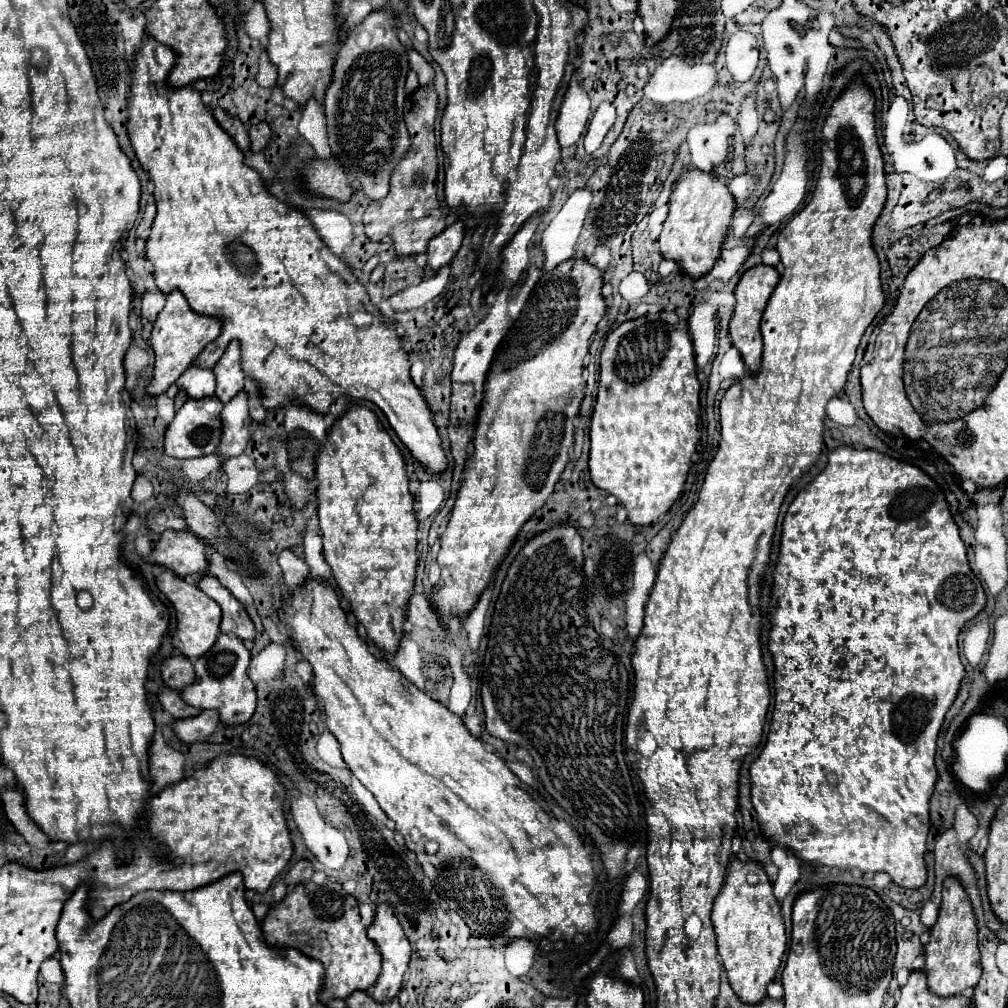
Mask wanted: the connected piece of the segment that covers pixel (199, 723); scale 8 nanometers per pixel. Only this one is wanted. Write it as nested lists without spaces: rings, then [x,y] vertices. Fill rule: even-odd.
[[[206,709],[206,711],[200,711],[196,717],[192,719],[180,719],[180,721],[174,721],[172,729],[174,733],[184,741],[184,743],[196,743],[196,741],[202,741],[204,737],[212,735],[218,727],[220,719],[218,719],[218,711],[212,711],[212,709]]]

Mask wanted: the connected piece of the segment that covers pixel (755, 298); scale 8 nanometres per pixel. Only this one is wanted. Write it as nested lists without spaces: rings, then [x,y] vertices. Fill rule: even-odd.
[[[758,265],[758,267],[752,267],[748,269],[740,283],[736,285],[736,307],[734,307],[734,317],[730,321],[730,337],[732,337],[732,343],[734,347],[740,351],[742,359],[744,359],[744,365],[746,365],[746,371],[748,373],[758,373],[760,371],[760,363],[762,363],[762,335],[760,335],[760,319],[762,319],[762,313],[764,313],[764,307],[772,295],[772,291],[776,289],[776,283],[780,281],[780,273],[776,271],[776,267],[770,267],[770,265]]]

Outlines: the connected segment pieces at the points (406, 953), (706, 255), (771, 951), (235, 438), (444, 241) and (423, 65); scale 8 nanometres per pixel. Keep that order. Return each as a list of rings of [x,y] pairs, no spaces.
[[[388,903],[378,905],[376,919],[368,927],[368,937],[376,943],[382,955],[382,973],[374,985],[372,997],[378,1003],[392,1001],[402,989],[404,973],[412,955],[412,945],[408,943],[398,919]]]
[[[686,169],[684,177],[676,183],[676,189],[672,191],[668,205],[670,213],[658,237],[662,257],[676,261],[678,267],[692,279],[706,277],[720,257],[730,219],[736,211],[726,183],[700,169]]]
[[[730,861],[726,883],[714,899],[712,925],[730,987],[742,1003],[760,1003],[766,997],[768,983],[780,969],[782,955],[786,951],[786,933],[780,905],[772,893],[772,885],[768,883],[762,865],[754,861]]]
[[[240,393],[230,403],[226,403],[220,419],[224,419],[224,431],[220,437],[220,451],[216,451],[216,455],[224,463],[244,453],[250,441],[250,415],[246,393]]]
[[[452,223],[440,235],[432,237],[428,243],[428,265],[432,269],[440,269],[450,263],[462,245],[462,239],[464,223]]]
[[[408,49],[408,57],[410,57],[410,67],[418,73],[420,85],[422,85],[422,87],[430,85],[432,79],[434,79],[434,69],[432,69],[432,65],[430,65],[418,51],[414,51],[414,49]]]

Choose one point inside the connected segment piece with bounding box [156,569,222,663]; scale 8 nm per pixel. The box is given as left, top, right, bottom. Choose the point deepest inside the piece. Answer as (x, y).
(197, 616)

